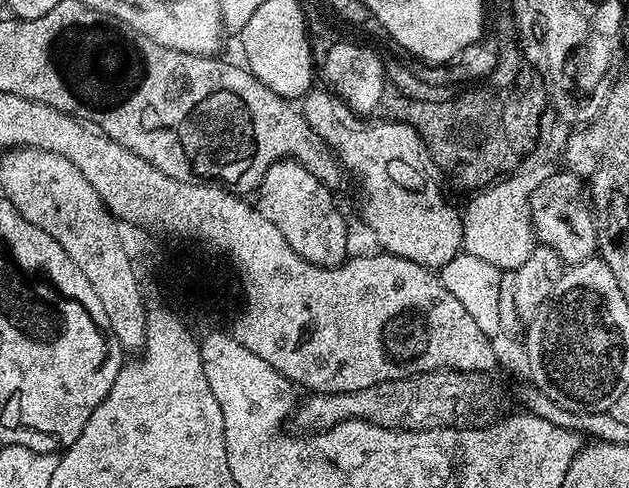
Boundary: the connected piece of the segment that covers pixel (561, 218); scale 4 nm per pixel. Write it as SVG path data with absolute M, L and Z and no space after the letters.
M568 169L561 170L550 173L544 181L540 182L540 185L536 186L532 193L530 203L531 225L534 230L534 238L541 246L553 249L561 257L563 264L573 265L583 263L585 259L595 258L598 250L598 234L594 224L595 214L584 194L583 180L579 179L577 175L573 175Z

